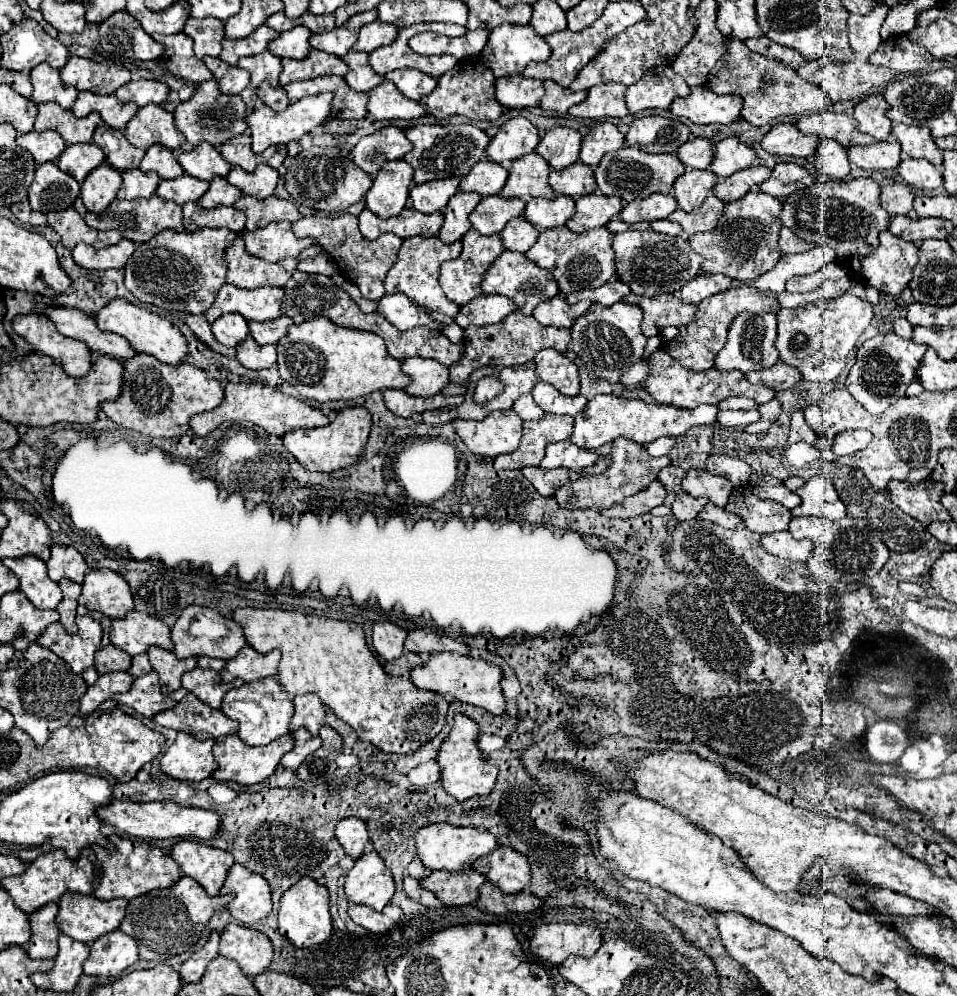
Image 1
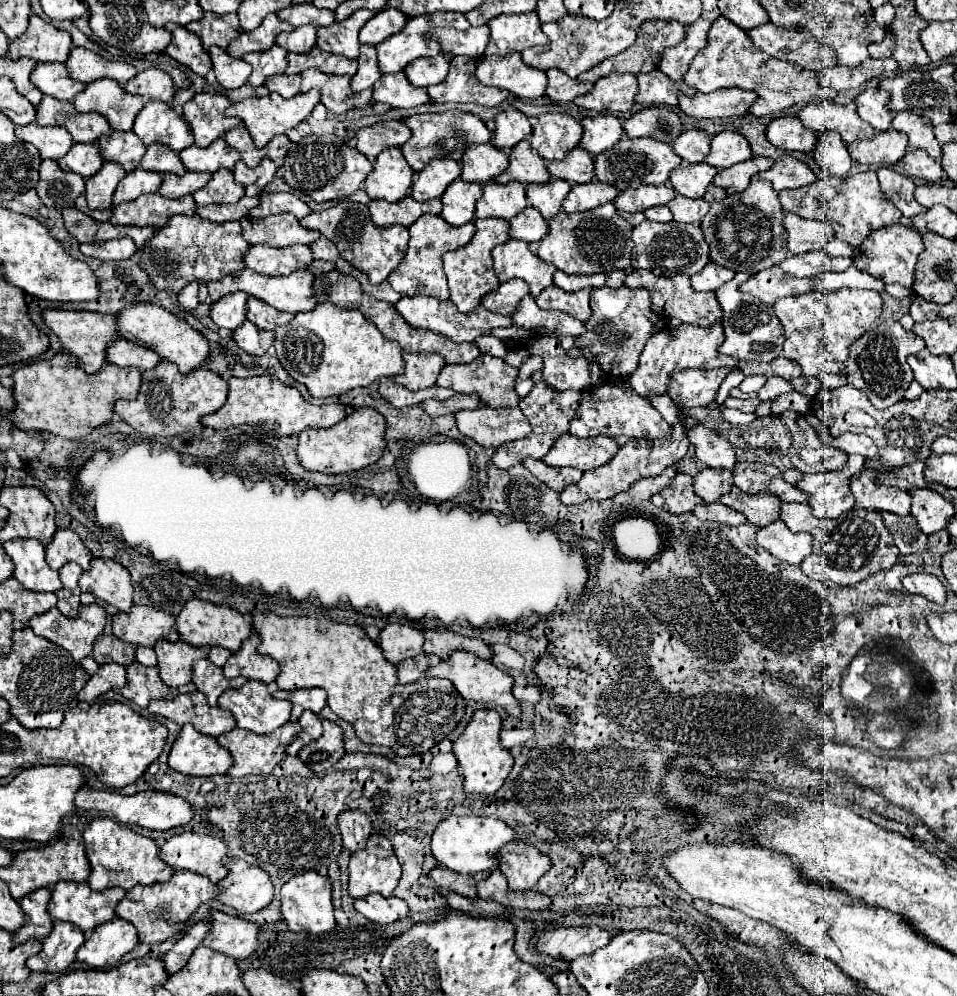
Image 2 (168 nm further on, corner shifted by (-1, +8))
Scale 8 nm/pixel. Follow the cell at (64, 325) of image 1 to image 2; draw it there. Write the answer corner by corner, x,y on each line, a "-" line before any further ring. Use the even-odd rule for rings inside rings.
119,336
115,338
115,342
107,346
107,362
117,364
121,368
127,368
127,366
141,368
143,372
143,370
151,370
159,362
159,356
141,344
129,342

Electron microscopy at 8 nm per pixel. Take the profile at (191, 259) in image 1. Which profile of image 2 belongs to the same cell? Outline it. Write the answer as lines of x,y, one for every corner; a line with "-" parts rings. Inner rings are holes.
173,216
163,228
159,228
153,238
149,238
143,250
137,250
139,268
151,278
157,290
179,294
187,284
199,280
203,300
207,296
207,284
219,280
231,272
243,270
243,254
247,252
247,242
243,242
239,222
209,222
197,216

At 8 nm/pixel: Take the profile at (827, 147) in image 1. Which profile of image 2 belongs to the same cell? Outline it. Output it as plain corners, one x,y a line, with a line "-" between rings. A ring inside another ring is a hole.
819,132
815,158
823,170
833,176
845,176
851,168
851,156
847,144
837,132

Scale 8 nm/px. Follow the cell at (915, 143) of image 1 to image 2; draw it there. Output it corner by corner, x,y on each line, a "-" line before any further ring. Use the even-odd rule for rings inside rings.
899,112
893,118
893,128
899,132
905,132
909,136
911,148
921,148
935,160
941,158
941,144
933,136
931,122
923,120
921,116
915,116
911,112

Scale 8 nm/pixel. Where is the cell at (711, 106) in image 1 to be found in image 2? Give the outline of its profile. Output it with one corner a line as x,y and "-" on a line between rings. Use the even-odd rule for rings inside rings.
723,88
709,94
681,94
679,108
693,118
731,118
745,116
755,102
755,94
743,88

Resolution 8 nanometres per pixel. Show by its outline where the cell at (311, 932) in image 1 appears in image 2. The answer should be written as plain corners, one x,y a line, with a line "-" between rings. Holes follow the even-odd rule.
305,872
301,876
293,876
281,888
281,914
291,932
305,934
325,934
335,928
333,904
331,904
331,880
317,872

